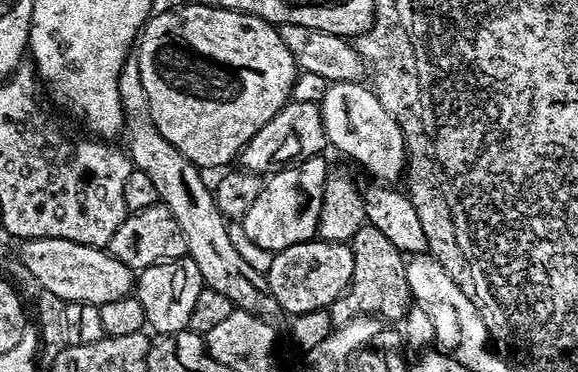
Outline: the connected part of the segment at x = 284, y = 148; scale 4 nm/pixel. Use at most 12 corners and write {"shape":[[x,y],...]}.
{"shape":[[291,99],[242,147],[245,171],[266,174],[319,155],[321,107]]}

